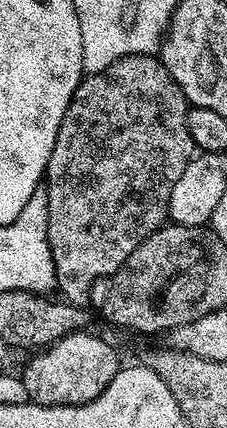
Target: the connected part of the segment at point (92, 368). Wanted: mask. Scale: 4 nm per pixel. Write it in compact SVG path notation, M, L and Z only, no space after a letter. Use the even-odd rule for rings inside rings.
M89 330L71 332L30 355L33 357L26 362L25 369L20 369L19 375L32 403L43 406L86 404L111 386L111 378L121 371L123 361L103 337L91 333Z

